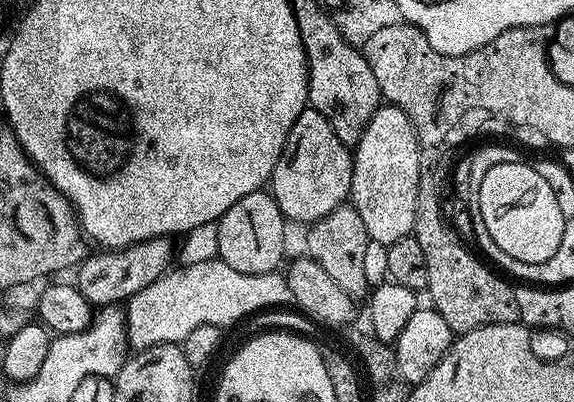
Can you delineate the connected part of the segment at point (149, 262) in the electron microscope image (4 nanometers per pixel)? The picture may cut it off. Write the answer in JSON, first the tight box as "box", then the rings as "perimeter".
{"box":[74,237,173,307],"perimeter":[[[155,237],[154,239],[146,239],[142,243],[134,243],[125,249],[96,251],[93,257],[92,254],[85,256],[75,270],[75,273],[77,273],[74,284],[77,291],[93,307],[116,307],[127,302],[129,297],[138,295],[138,291],[150,287],[150,283],[157,281],[160,274],[168,272],[173,261],[173,238]]]}

